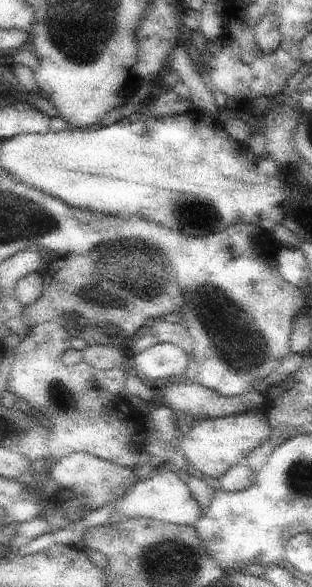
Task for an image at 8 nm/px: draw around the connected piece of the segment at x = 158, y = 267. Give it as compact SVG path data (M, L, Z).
M119 240L97 245L86 253L71 253L59 257L41 270L44 291L41 298L30 307L25 308L27 317L35 323L55 321L61 324L71 337L84 338L89 345L115 344L121 349L123 340L131 342L150 324L153 318L161 318L171 312L179 312L185 304L183 292L177 286L175 270L169 264L165 252L145 244L143 240Z

